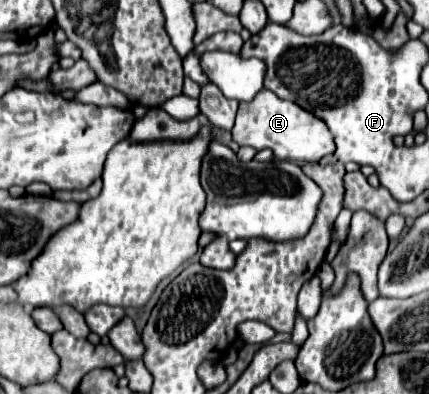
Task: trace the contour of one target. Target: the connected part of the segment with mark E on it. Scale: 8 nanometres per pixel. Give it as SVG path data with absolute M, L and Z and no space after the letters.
M260 90L260 94L254 96L250 102L240 102L236 124L232 130L232 138L240 146L252 146L256 150L270 148L274 152L274 158L278 160L292 160L292 162L318 162L320 158L334 152L334 138L328 130L328 126L314 118L308 110L302 110L294 102L286 102L272 94L270 90Z

